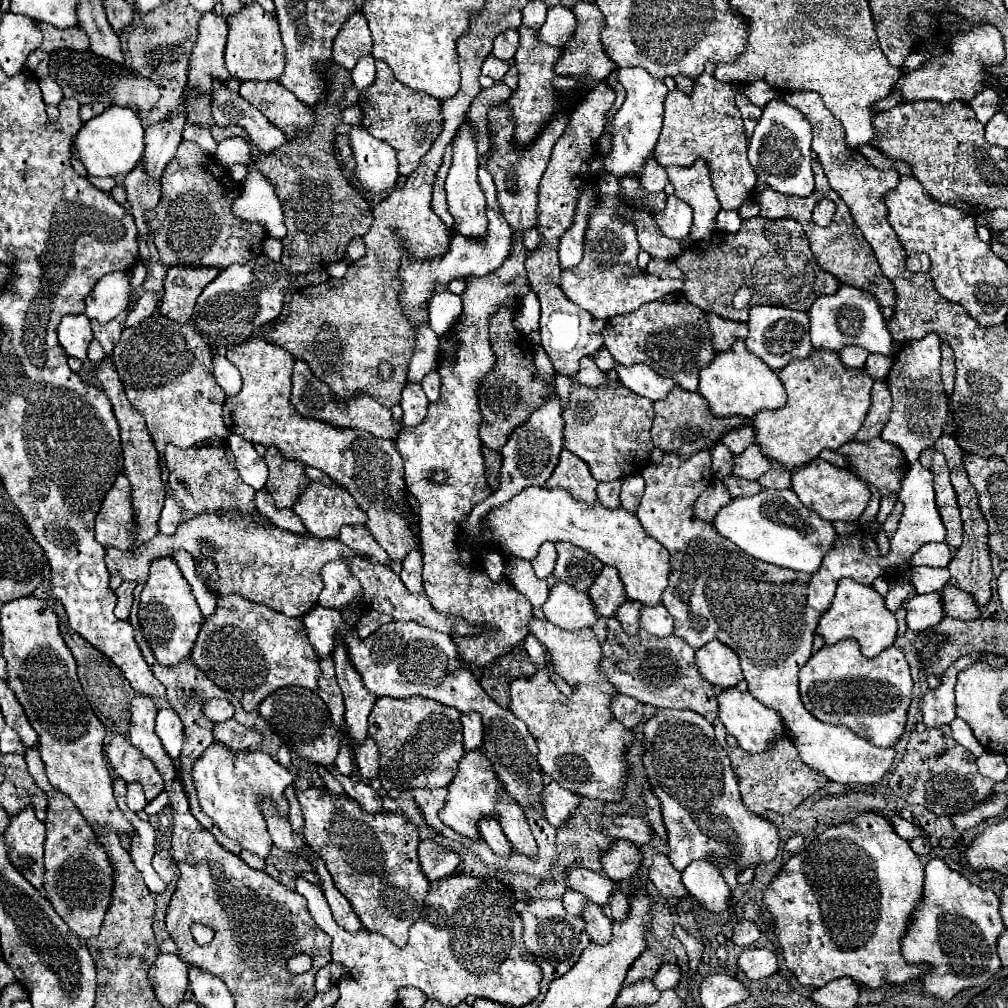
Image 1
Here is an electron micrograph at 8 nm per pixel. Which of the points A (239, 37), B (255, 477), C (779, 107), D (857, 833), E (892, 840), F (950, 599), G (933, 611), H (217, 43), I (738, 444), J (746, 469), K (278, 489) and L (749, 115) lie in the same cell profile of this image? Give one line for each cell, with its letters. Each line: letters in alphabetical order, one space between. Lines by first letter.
A
B
C
D E
F
G
H
I
J
K
L

